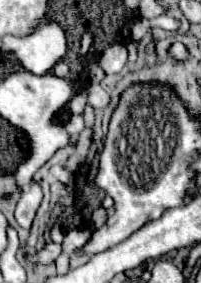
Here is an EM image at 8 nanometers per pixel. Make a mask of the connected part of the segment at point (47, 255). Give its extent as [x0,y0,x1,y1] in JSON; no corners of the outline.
[25,242,61,264]

